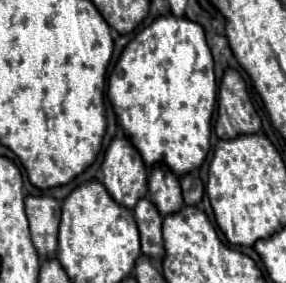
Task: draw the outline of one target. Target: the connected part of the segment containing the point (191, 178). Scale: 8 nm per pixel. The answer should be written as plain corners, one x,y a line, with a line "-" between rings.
196,174
182,176
180,186
182,186
182,196
184,196
186,206
196,206
202,200
204,188
202,188
202,182
200,182
200,178

